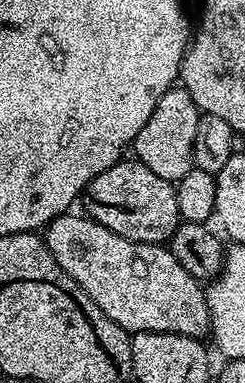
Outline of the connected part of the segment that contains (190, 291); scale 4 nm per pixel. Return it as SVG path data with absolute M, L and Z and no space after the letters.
M73 215L56 216L52 222L45 225L43 239L61 269L93 299L99 310L107 314L107 318L111 318L111 322L115 322L124 332L130 334L157 331L198 338L210 335L209 307L202 281L196 280L191 273L183 270L183 266L168 247L128 240L107 230L107 226L88 215Z

